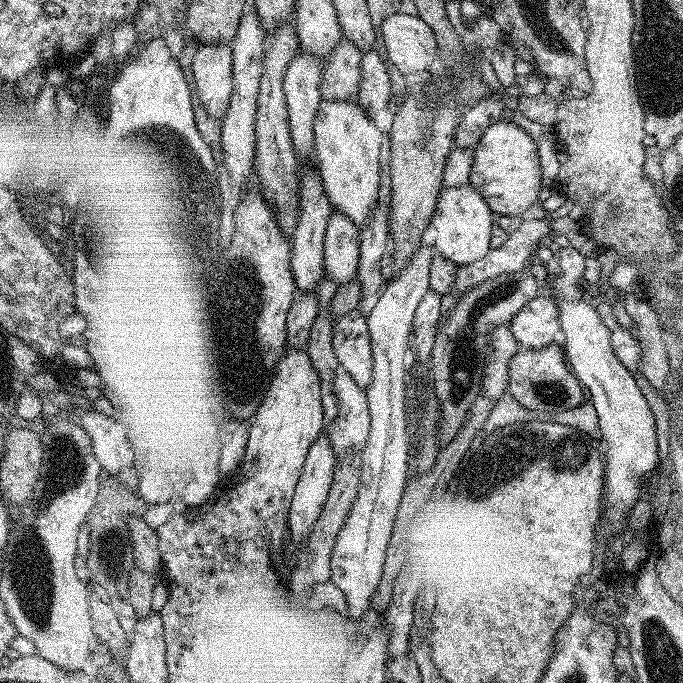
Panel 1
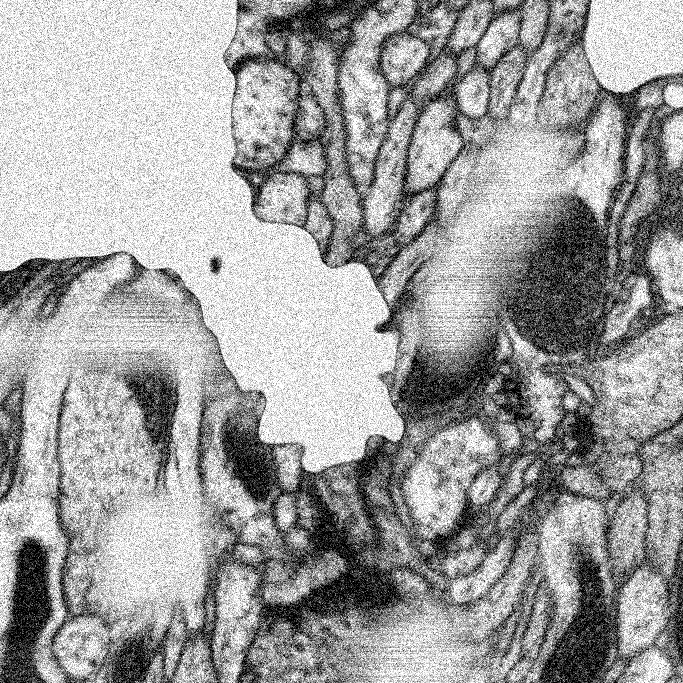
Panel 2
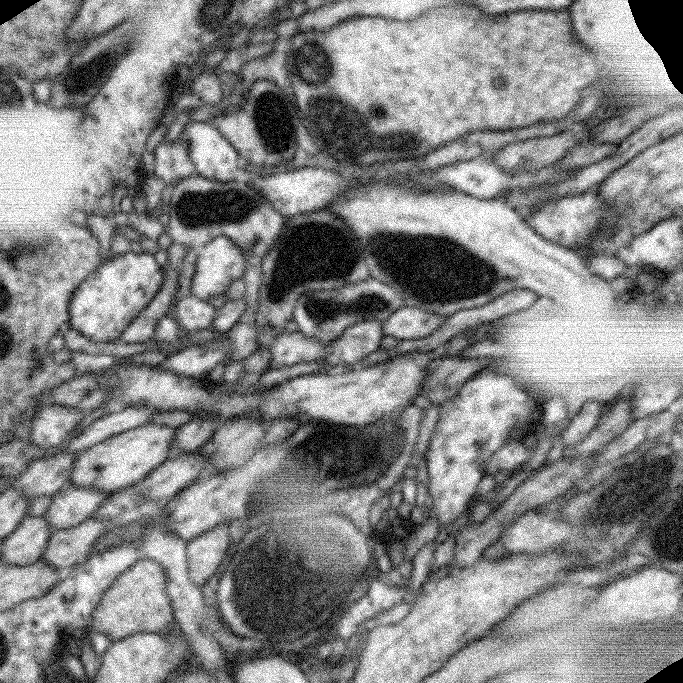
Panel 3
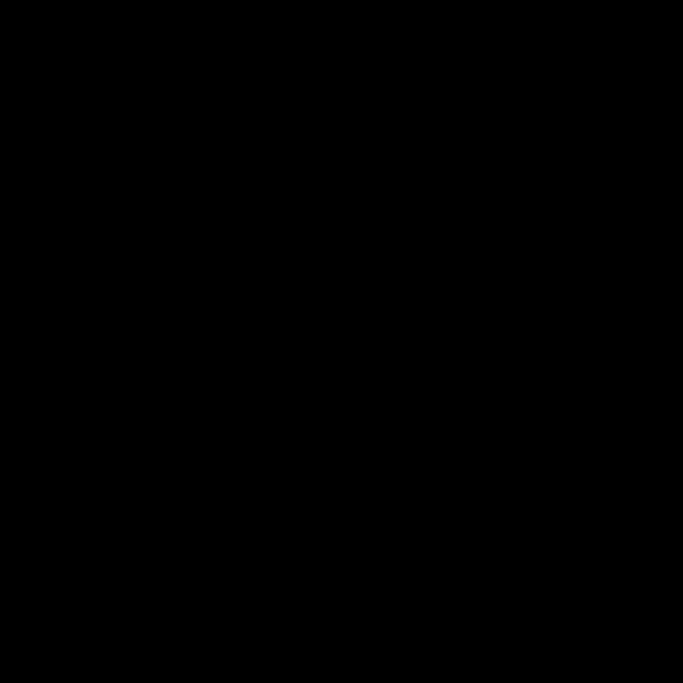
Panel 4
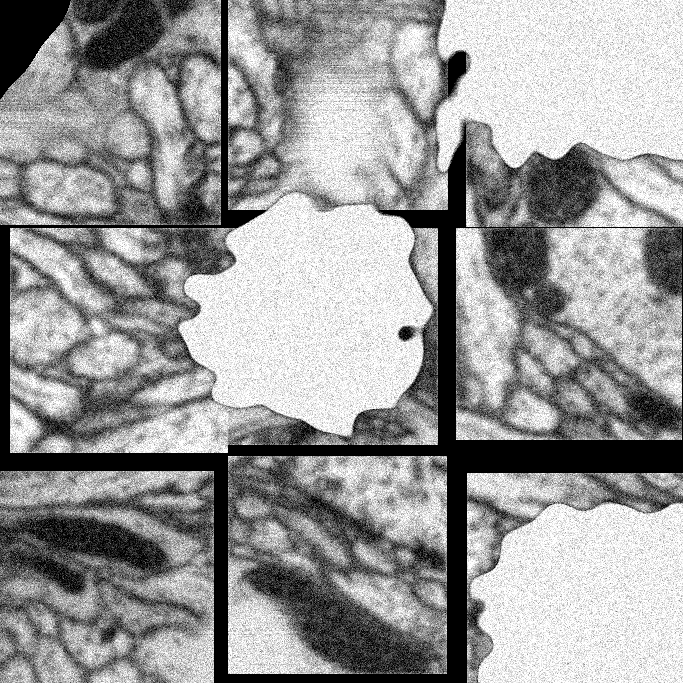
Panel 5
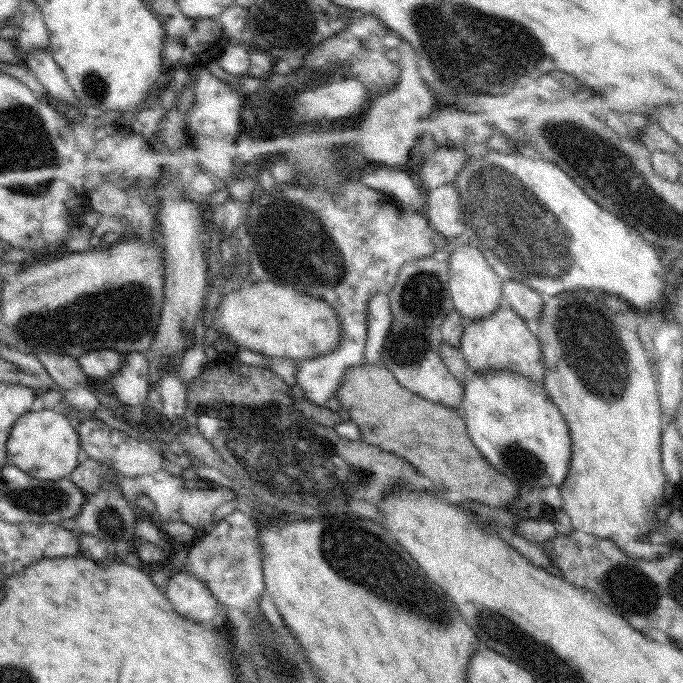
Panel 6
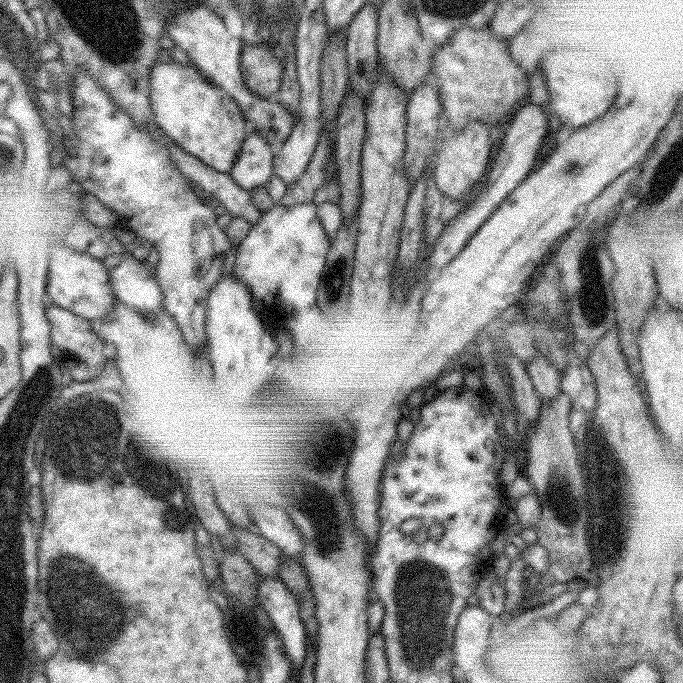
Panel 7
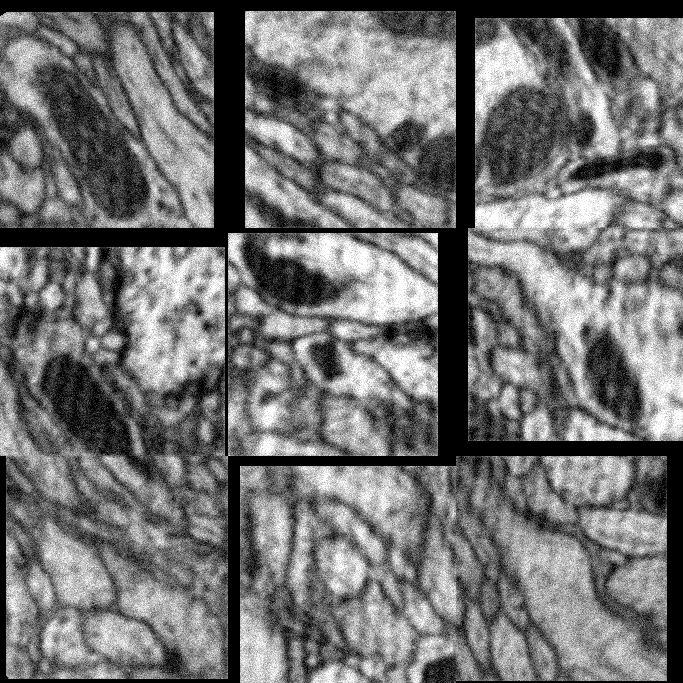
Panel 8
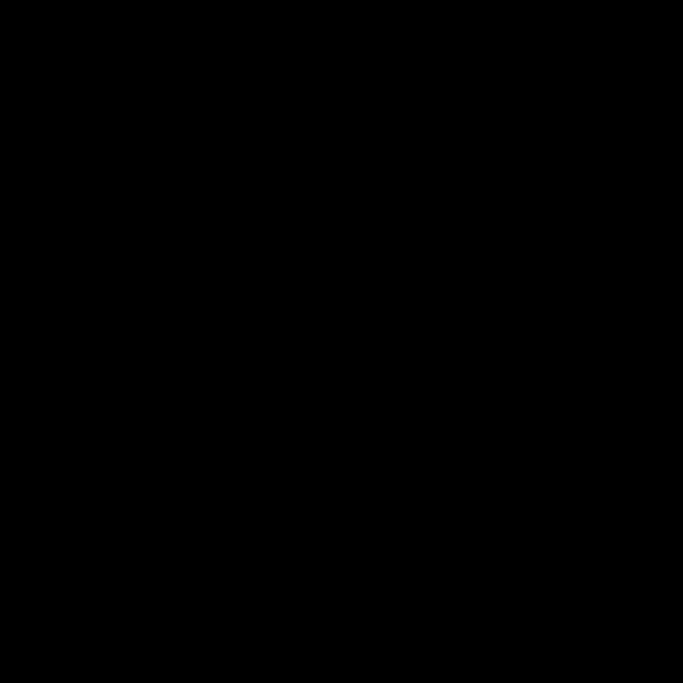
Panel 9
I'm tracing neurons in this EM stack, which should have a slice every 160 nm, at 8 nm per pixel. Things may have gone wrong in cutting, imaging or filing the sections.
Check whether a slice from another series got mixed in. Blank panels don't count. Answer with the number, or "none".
6

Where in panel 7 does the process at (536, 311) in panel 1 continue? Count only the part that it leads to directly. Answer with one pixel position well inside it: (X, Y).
(75, 282)

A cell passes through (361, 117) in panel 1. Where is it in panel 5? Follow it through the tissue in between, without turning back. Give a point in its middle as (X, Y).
(72, 191)

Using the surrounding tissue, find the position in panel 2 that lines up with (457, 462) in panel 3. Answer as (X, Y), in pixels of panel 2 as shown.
(476, 449)

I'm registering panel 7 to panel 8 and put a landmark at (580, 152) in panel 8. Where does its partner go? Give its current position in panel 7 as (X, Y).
(54, 374)

